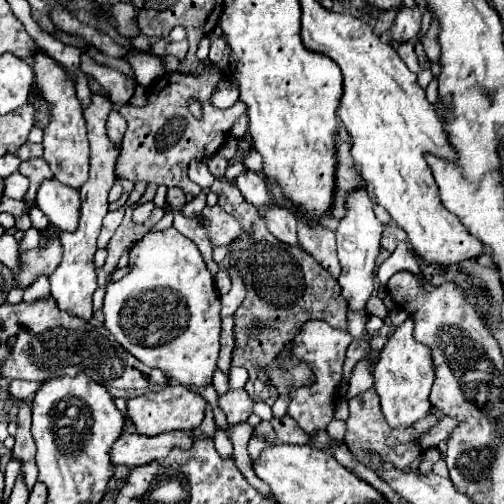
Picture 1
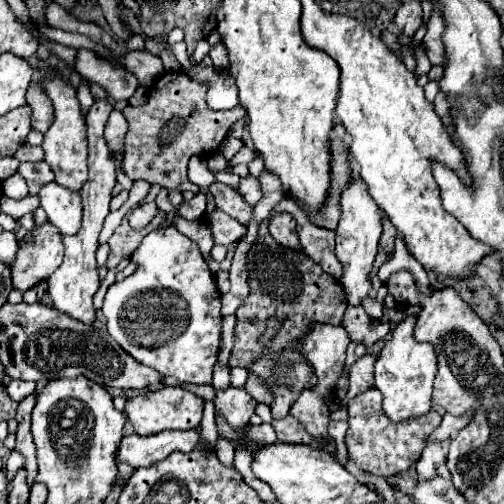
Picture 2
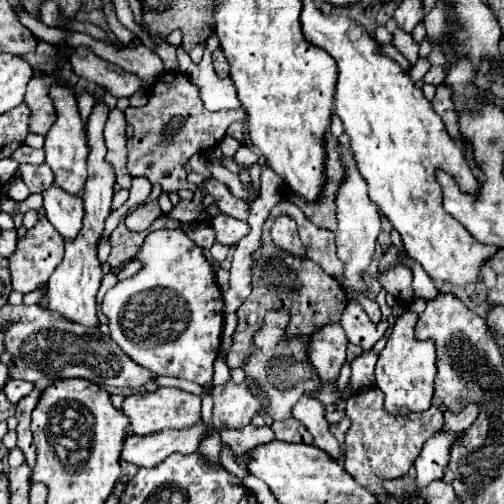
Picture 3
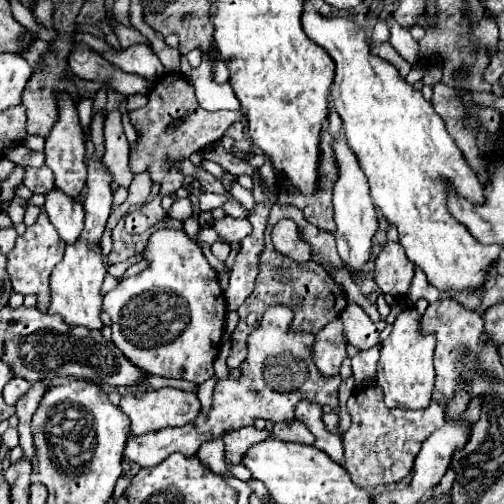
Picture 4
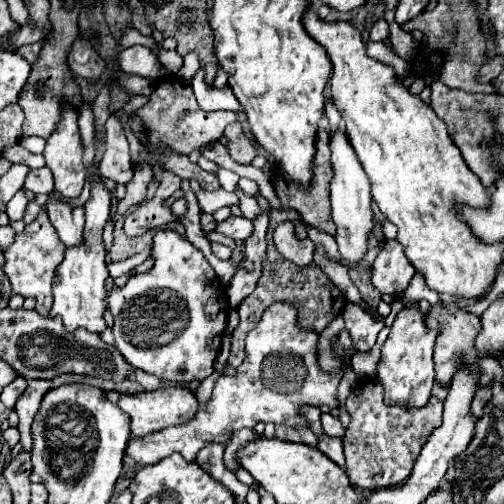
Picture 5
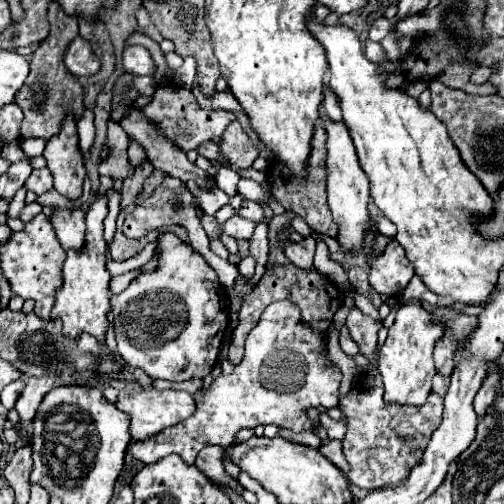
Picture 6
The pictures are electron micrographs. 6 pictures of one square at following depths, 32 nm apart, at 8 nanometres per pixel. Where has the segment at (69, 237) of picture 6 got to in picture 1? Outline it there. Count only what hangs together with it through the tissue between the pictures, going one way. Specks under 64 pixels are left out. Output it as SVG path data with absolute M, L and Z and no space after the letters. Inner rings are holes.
M48 178L38 188L38 208L48 216L50 224L62 232L72 232L78 226L80 196L78 190L60 184L56 178Z

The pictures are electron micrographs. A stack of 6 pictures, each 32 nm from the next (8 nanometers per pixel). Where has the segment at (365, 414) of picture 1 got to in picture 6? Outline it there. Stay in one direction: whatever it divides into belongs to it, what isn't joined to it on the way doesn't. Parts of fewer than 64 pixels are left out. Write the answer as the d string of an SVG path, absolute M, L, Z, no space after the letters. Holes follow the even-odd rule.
M376 368L368 372L368 380L352 386L348 396L342 398L340 408L348 416L348 430L342 440L344 456L350 464L348 480L364 490L388 488L406 480L442 420L442 398L434 392L424 406L386 404L382 400L382 380Z

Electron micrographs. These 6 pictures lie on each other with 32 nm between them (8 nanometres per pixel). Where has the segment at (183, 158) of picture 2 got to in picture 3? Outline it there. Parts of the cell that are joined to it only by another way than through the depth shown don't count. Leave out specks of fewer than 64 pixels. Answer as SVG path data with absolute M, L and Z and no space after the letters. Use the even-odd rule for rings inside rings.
M168 72L158 78L158 82L150 88L148 104L142 108L128 106L124 110L126 122L132 126L134 134L128 138L128 158L126 170L132 178L144 176L150 182L158 182L162 190L192 190L198 186L186 180L186 162L192 154L204 154L212 146L220 144L226 136L226 130L232 122L244 120L246 112L238 110L220 110L210 112L204 108L200 100L200 88L190 82L186 74Z

